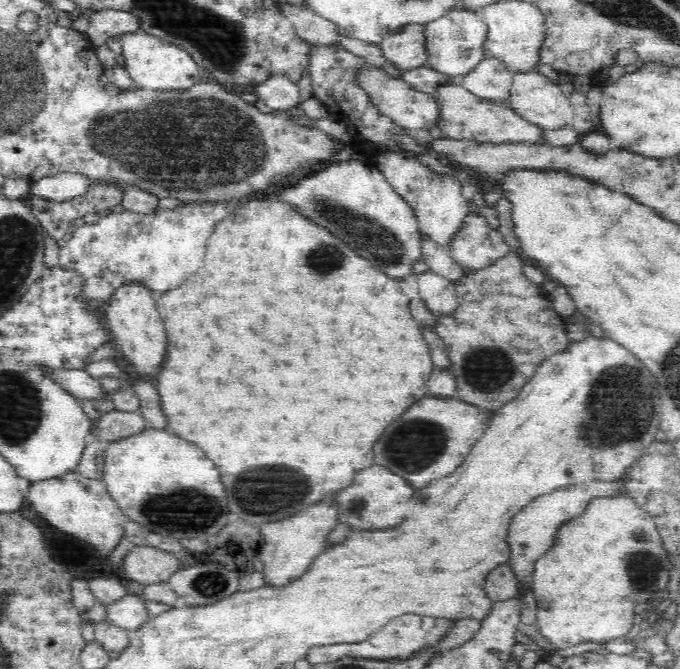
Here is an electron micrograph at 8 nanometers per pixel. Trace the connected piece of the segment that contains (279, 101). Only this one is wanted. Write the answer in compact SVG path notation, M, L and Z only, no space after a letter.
M282 72L272 73L256 90L256 98L261 98L267 106L276 110L290 110L302 101L300 88Z

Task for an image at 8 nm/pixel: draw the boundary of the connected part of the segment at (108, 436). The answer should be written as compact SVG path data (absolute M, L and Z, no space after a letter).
M115 410L101 416L101 420L94 426L92 432L98 437L98 440L114 442L138 435L145 429L147 429L146 420L138 411Z

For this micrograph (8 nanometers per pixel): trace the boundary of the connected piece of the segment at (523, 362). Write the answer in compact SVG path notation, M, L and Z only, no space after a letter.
M519 253L506 254L494 264L467 271L464 278L456 282L458 308L446 316L437 317L435 331L446 344L450 366L454 375L457 392L455 397L462 403L470 404L484 412L494 412L518 394L518 387L532 376L540 358L552 356L567 347L566 323L555 311L548 292L542 294L541 285L536 286L524 275L524 261Z

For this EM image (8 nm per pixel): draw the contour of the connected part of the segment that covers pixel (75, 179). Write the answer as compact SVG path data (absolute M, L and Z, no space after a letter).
M58 173L45 176L29 184L28 197L66 203L78 196L85 195L90 188L89 180L84 175L74 173Z

